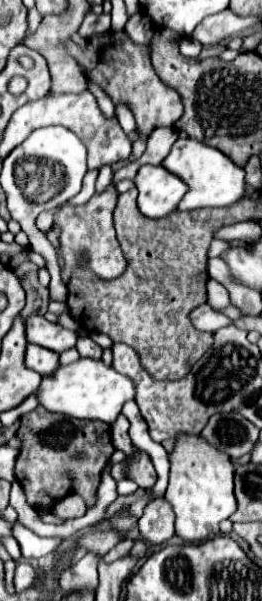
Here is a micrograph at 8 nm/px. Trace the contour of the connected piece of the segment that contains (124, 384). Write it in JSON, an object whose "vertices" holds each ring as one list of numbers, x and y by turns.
{"vertices":[[78,359,70,365,60,365,52,375,44,375,36,397,38,403,52,413,78,419,98,419,110,425,120,415,122,405,134,399,134,395,136,391,132,381,126,375,114,371,114,367,106,367,102,361,94,359]]}

